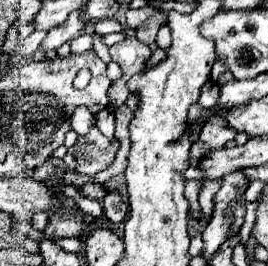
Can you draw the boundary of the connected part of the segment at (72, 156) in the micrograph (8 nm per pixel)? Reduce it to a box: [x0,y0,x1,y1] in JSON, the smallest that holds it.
[62,126,118,176]

